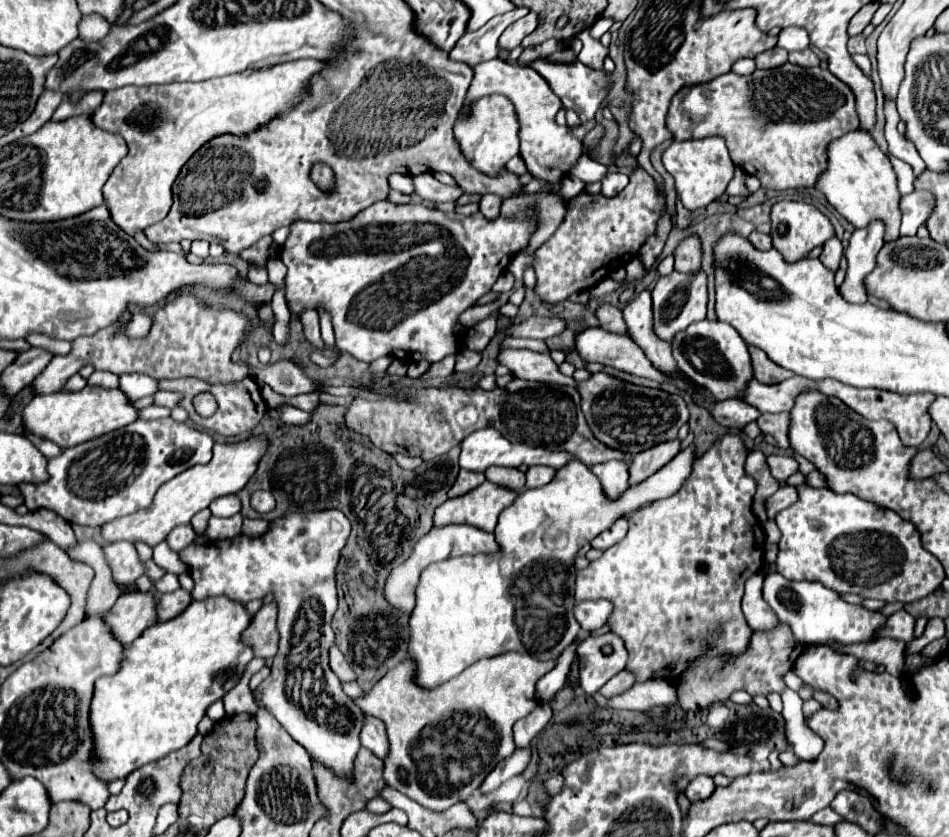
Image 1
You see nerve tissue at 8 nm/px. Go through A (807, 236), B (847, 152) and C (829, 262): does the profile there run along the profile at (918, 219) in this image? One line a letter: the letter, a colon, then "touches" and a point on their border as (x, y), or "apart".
A: apart
B: touches (900, 216)
C: apart

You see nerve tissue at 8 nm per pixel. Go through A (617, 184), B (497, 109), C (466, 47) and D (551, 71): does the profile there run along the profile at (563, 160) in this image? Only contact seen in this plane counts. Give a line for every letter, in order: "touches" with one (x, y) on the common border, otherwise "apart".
A: apart
B: touches (515, 110)
C: touches (484, 60)
D: touches (546, 83)

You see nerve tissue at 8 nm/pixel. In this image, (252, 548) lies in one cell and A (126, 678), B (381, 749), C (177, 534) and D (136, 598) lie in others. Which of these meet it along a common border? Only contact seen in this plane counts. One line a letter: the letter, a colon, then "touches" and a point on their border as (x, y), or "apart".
A: touches (221, 594)
B: touches (361, 731)
C: touches (185, 547)
D: apart

